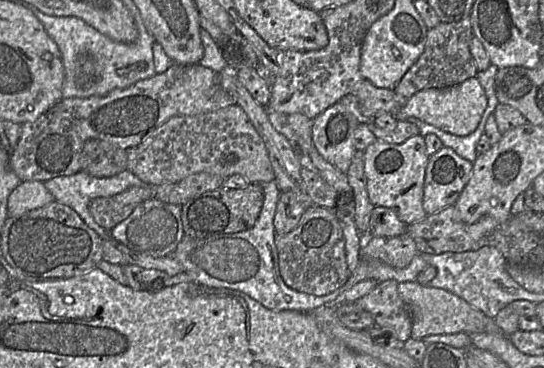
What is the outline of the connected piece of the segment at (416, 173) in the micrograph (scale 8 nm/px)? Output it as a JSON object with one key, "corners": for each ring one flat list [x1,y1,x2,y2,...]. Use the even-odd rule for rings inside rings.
{"corners":[[416,135,401,144,375,141,364,151,364,173,367,179,369,200,375,207,386,207,394,210,405,224,412,225,428,215,423,208,425,171,430,156,426,151,425,137]]}

